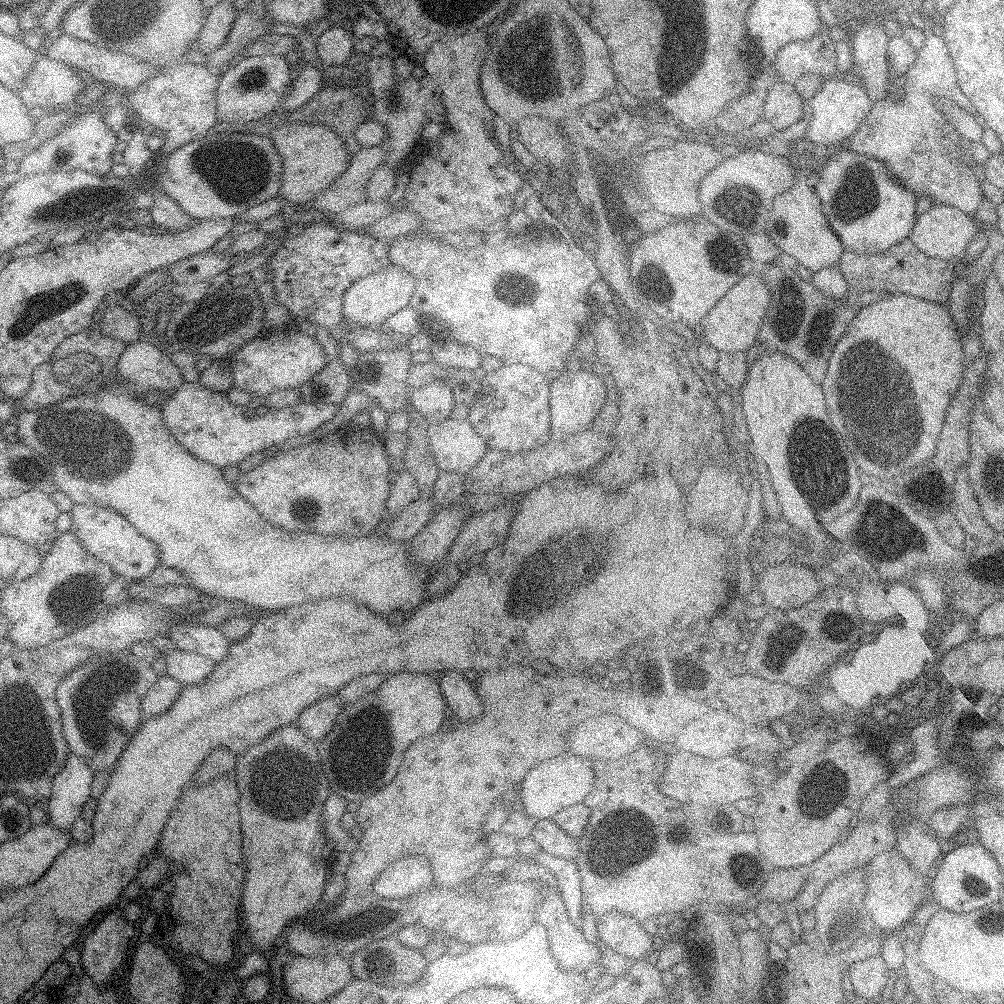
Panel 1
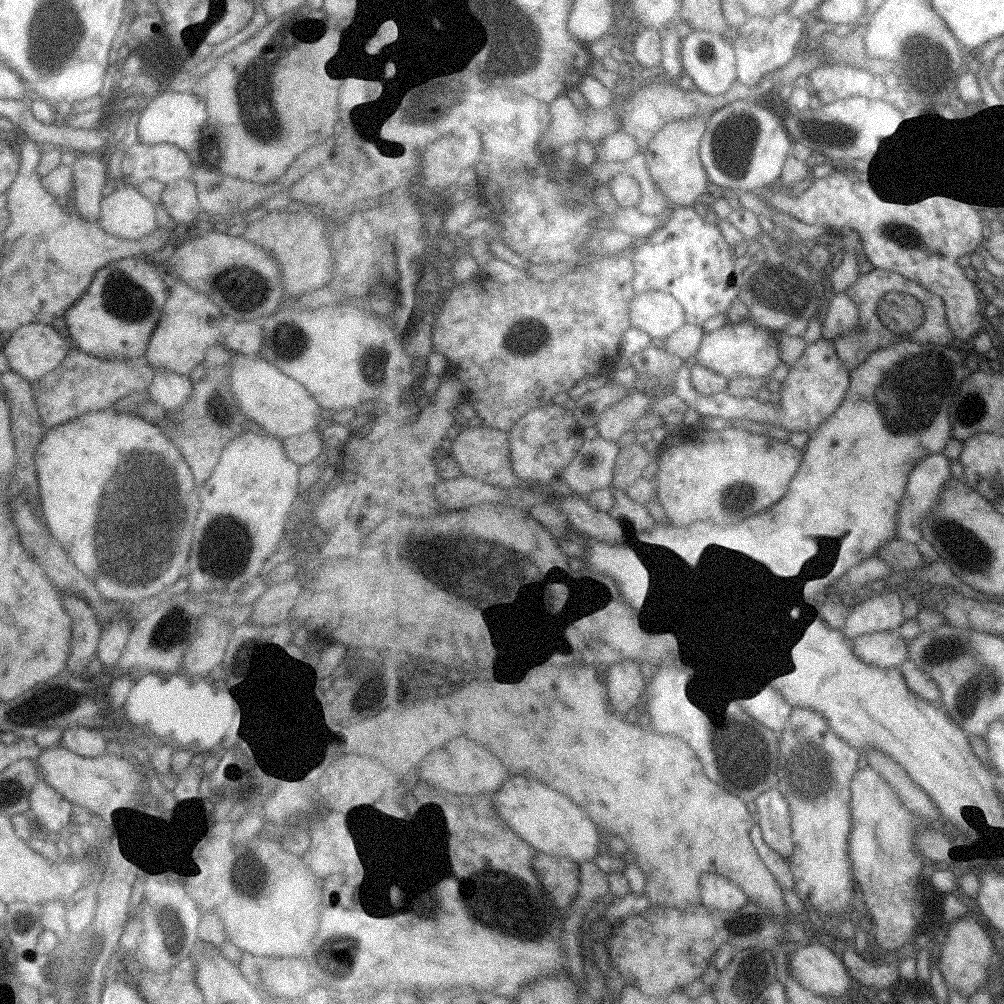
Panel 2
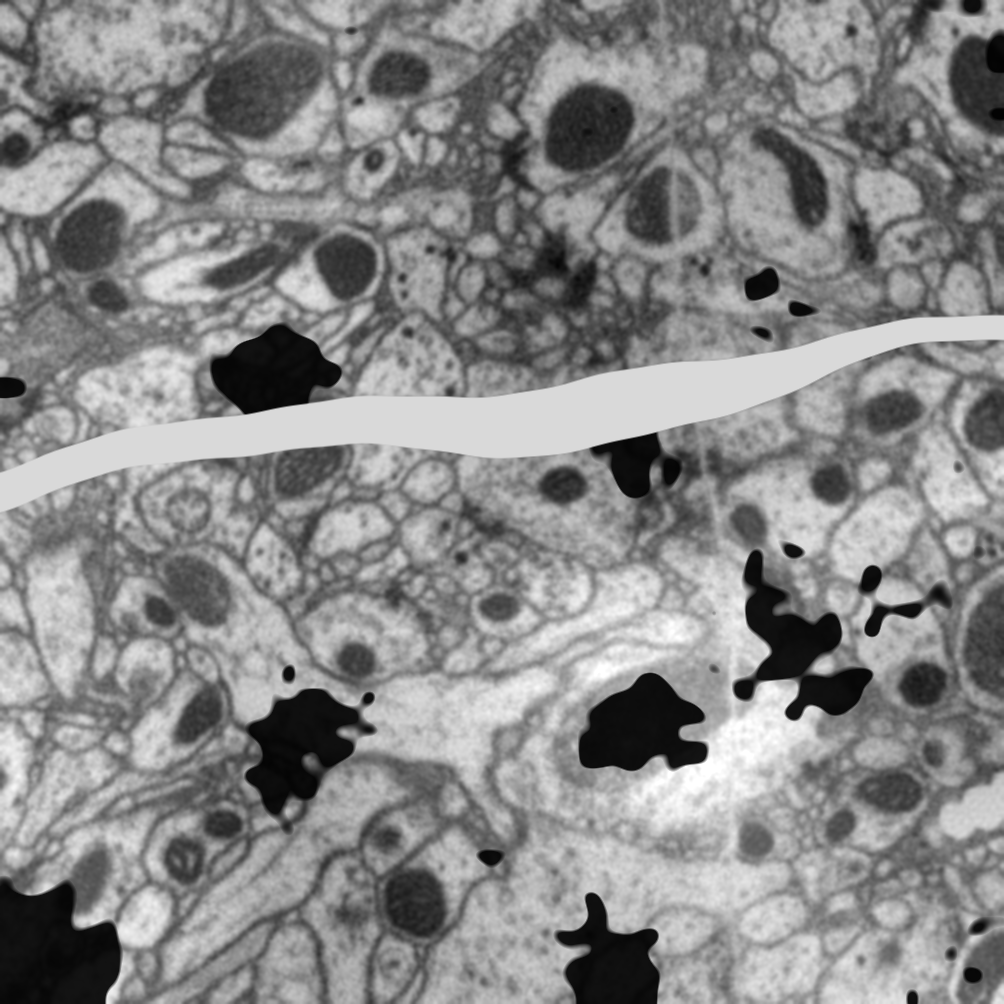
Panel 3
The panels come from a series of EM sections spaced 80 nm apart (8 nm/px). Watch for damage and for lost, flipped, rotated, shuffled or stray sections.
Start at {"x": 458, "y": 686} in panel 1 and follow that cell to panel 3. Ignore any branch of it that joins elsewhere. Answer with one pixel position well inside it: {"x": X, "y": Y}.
{"x": 272, "y": 684}

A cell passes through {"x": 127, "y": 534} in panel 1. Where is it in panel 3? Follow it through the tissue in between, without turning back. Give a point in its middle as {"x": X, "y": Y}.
{"x": 201, "y": 662}

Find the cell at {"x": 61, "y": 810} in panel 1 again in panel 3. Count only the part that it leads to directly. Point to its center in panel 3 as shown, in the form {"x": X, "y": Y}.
{"x": 145, "y": 919}

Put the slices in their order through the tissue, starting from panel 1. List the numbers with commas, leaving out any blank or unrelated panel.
1, 2, 3

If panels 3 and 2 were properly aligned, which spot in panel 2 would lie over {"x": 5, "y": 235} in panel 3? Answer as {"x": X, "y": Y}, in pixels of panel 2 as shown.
{"x": 1003, "y": 54}

